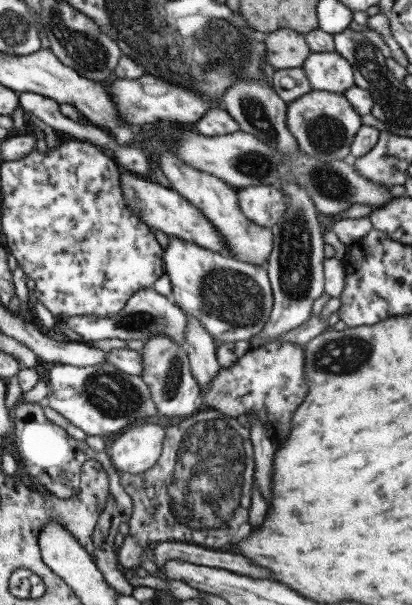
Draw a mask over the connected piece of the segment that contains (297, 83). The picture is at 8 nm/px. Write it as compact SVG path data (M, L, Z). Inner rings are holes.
M291 68L273 73L273 89L286 103L290 103L313 87L302 68Z

